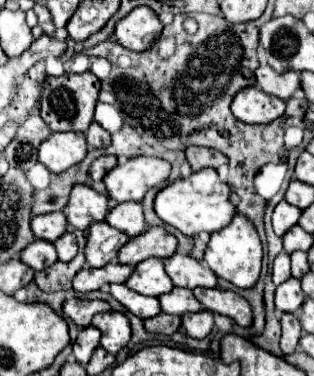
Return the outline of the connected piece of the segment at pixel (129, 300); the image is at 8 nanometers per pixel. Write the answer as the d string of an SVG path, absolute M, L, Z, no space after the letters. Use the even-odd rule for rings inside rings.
M110 284L110 294L126 308L130 310L134 316L146 320L152 318L156 314L160 314L160 302L158 298L150 298L150 296L142 296L130 288L126 288L124 284Z

